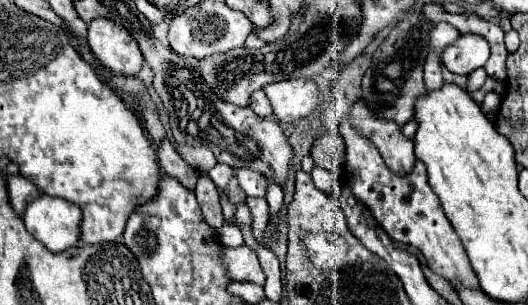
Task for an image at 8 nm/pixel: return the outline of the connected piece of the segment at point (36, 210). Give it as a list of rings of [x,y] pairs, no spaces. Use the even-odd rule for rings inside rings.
[[[55,196],[31,200],[23,214],[25,228],[51,252],[63,252],[79,244],[79,222],[81,210]]]

